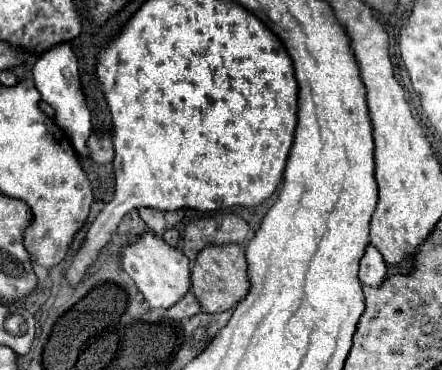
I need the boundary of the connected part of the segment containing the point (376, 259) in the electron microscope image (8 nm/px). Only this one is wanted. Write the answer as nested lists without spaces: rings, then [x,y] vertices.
[[[368,244],[360,260],[360,282],[368,286],[378,286],[384,280],[384,276],[386,276],[386,262],[382,254],[372,244]]]

